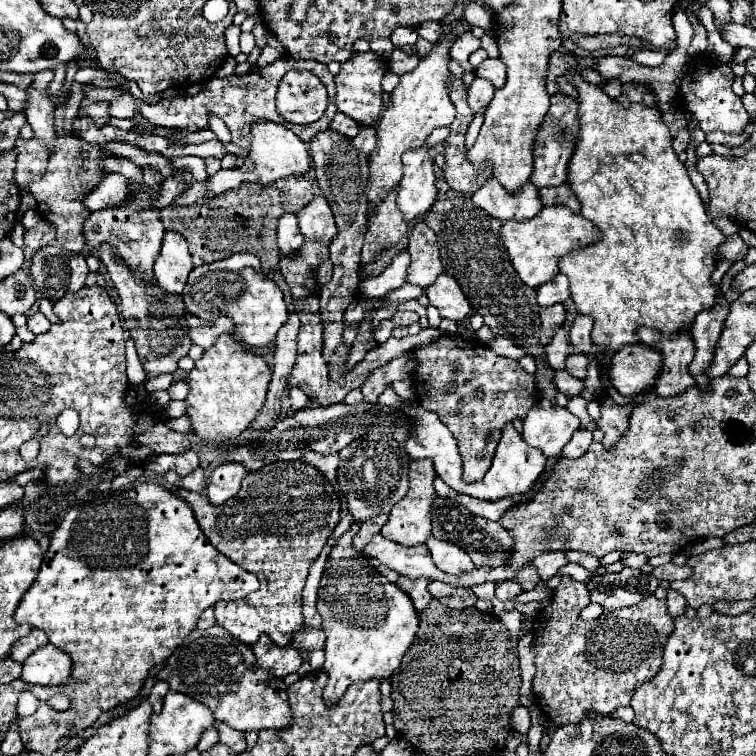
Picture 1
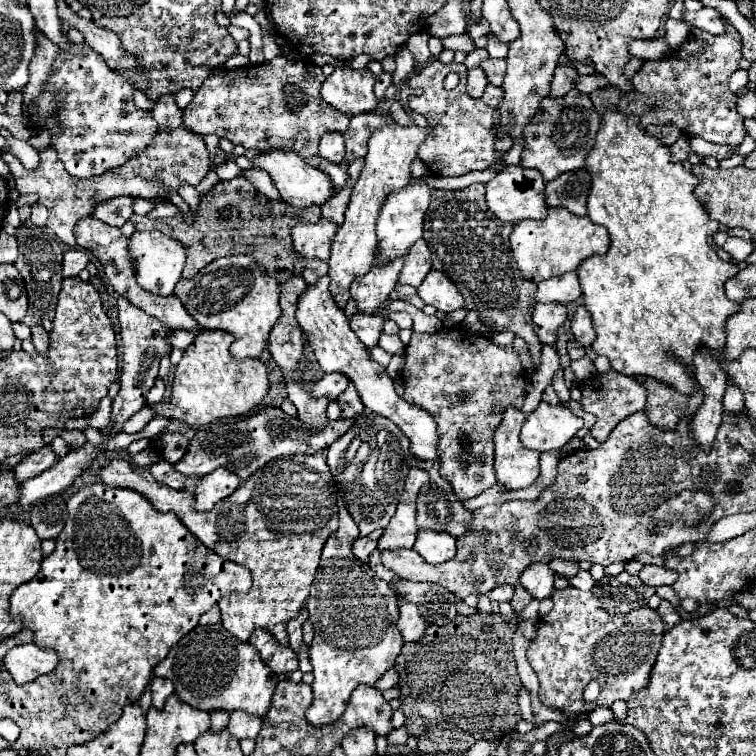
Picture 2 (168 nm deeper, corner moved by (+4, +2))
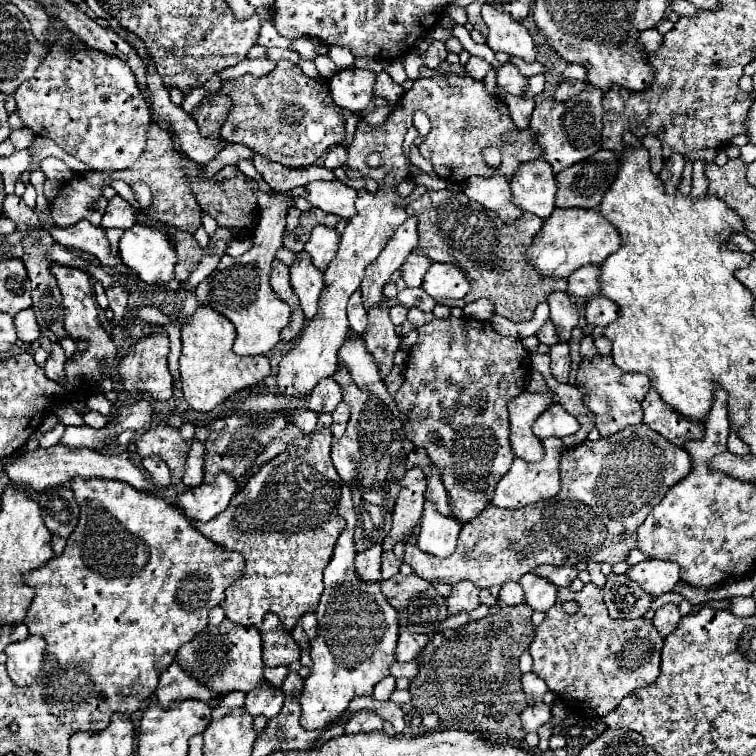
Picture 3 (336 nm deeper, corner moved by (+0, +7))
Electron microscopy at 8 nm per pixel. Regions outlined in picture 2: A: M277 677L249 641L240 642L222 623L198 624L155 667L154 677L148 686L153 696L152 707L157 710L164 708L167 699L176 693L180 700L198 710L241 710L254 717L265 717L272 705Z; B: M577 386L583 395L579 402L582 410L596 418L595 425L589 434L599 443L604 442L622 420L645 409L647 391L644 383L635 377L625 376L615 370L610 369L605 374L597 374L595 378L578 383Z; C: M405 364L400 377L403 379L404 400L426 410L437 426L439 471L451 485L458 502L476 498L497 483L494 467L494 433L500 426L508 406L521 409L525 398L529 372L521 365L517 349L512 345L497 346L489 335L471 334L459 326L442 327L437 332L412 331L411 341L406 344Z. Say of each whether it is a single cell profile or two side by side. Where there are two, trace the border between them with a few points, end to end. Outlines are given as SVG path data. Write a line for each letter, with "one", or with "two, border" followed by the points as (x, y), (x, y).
A: two, border (154, 677), (166, 677), (172, 683), (174, 692)
B: one
C: one

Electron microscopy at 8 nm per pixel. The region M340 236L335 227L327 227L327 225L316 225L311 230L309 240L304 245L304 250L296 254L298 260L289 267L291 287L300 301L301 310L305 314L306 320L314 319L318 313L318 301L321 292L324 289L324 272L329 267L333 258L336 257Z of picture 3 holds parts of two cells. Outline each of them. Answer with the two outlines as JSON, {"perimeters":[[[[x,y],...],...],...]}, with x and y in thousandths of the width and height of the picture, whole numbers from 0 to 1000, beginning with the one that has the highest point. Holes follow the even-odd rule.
{"perimeters":[[[[418,298],[411,304],[409,317],[402,324],[402,331],[410,339],[410,345],[419,356],[431,358],[440,341],[444,340],[450,312],[443,300]]],[[[403,331],[392,336],[394,344],[382,353],[385,380],[397,398],[405,423],[415,422],[421,414],[421,398],[429,382],[429,358],[419,356]]]]}

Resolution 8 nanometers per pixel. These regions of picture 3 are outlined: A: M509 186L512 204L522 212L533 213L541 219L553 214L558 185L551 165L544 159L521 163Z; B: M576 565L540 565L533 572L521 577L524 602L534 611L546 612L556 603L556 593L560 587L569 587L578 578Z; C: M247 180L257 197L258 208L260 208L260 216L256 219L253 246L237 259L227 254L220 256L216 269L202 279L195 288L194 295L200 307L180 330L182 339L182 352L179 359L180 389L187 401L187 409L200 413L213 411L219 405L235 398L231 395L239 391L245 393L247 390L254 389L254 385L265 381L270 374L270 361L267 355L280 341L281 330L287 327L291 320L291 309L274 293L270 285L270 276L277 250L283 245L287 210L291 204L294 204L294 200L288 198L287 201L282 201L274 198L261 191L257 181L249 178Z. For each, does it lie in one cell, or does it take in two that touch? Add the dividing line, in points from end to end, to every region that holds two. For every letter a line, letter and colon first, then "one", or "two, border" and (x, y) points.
A: one
B: two, border (531, 572), (548, 579), (557, 588)
C: two, border (200, 306), (217, 310), (233, 325), (236, 335), (231, 347), (236, 354), (266, 355)

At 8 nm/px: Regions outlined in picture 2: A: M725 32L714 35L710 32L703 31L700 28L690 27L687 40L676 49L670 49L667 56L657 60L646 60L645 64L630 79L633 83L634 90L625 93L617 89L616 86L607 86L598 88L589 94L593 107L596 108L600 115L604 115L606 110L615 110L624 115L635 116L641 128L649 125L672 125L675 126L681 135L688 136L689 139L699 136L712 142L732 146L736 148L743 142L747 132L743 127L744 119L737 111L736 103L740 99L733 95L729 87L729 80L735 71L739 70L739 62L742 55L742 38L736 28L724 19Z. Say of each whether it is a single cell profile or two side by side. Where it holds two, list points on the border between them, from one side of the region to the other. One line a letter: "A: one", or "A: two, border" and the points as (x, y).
A: one

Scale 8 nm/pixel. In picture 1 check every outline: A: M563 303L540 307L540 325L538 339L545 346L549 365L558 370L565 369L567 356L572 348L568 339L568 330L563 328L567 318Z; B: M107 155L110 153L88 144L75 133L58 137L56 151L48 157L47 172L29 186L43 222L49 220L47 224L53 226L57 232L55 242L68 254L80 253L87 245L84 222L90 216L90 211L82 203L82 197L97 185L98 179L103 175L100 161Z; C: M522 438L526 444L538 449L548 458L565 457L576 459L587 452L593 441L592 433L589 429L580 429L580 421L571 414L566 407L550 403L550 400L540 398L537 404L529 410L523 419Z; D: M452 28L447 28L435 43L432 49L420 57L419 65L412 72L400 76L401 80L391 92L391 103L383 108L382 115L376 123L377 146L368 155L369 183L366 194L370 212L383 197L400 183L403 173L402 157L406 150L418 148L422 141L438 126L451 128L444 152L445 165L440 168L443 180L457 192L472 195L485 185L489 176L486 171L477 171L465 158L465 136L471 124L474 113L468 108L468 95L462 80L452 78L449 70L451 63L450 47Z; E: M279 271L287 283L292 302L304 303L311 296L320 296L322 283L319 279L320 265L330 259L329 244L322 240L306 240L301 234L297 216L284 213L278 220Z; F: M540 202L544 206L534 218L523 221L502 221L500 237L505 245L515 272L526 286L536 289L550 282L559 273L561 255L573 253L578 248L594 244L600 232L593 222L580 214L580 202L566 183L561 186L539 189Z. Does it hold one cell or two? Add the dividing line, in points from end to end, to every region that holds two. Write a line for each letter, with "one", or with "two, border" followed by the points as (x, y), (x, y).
A: two, border (562, 327), (559, 327), (553, 333), (549, 342), (544, 345)
B: one
C: two, border (579, 429), (564, 444), (561, 450), (562, 456)
D: two, border (452, 78), (449, 82), (448, 96), (454, 106), (455, 114), (447, 126)
E: two, border (305, 239), (296, 250), (289, 253), (280, 253)
F: two, border (544, 207), (546, 205), (562, 204), (579, 213)

